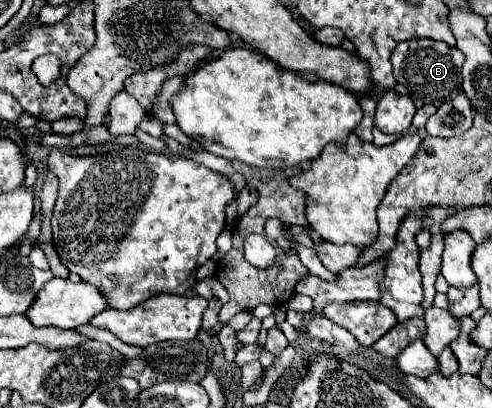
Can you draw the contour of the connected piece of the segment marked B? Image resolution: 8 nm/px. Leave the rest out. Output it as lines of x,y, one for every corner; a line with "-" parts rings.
418,38
418,40
406,40
400,42
392,56
392,74
394,78
410,90
414,98
420,98
424,104
446,104
450,102
450,94
460,90
460,70
464,64
464,54
458,48
450,48
444,42

